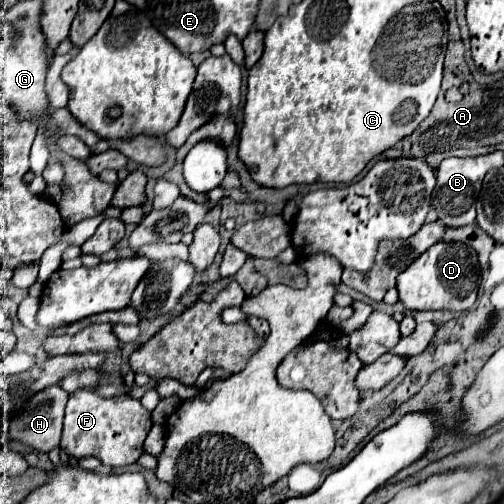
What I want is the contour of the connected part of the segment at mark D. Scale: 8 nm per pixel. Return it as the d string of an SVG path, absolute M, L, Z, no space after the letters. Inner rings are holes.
M435 243L425 255L415 259L397 279L397 291L401 303L411 311L465 311L477 299L479 287L479 263L477 253L465 243Z

